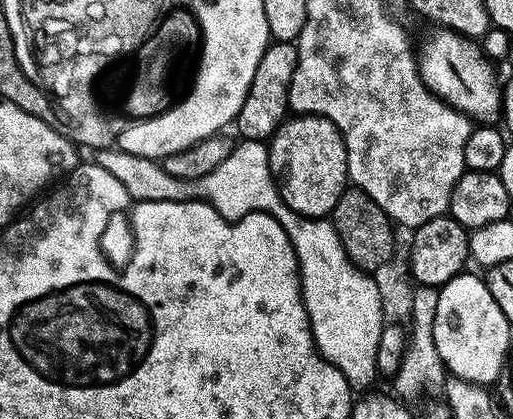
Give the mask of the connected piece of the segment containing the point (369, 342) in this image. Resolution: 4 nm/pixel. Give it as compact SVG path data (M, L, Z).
M239 140L234 150L216 167L216 171L208 171L199 181L192 181L175 177L172 173L166 173L161 164L153 157L137 157L128 155L123 149L111 147L102 149L95 157L93 164L104 167L108 175L116 175L122 184L122 192L127 198L134 197L135 202L140 201L180 201L189 202L190 197L199 193L211 206L213 212L219 213L225 221L236 222L249 213L267 213L284 227L288 239L294 245L298 256L298 271L302 279L302 302L306 304L306 310L310 316L310 330L314 332L314 342L318 345L318 352L328 363L332 363L348 379L351 390L366 389L373 383L374 377L379 376L376 353L380 347L380 337L384 328L382 321L382 293L378 290L379 282L373 281L369 272L357 269L357 267L346 257L344 247L340 243L340 235L336 235L334 222L330 219L319 219L317 217L305 217L294 213L284 203L284 199L278 194L278 185L274 176L270 174L270 151L263 142Z

